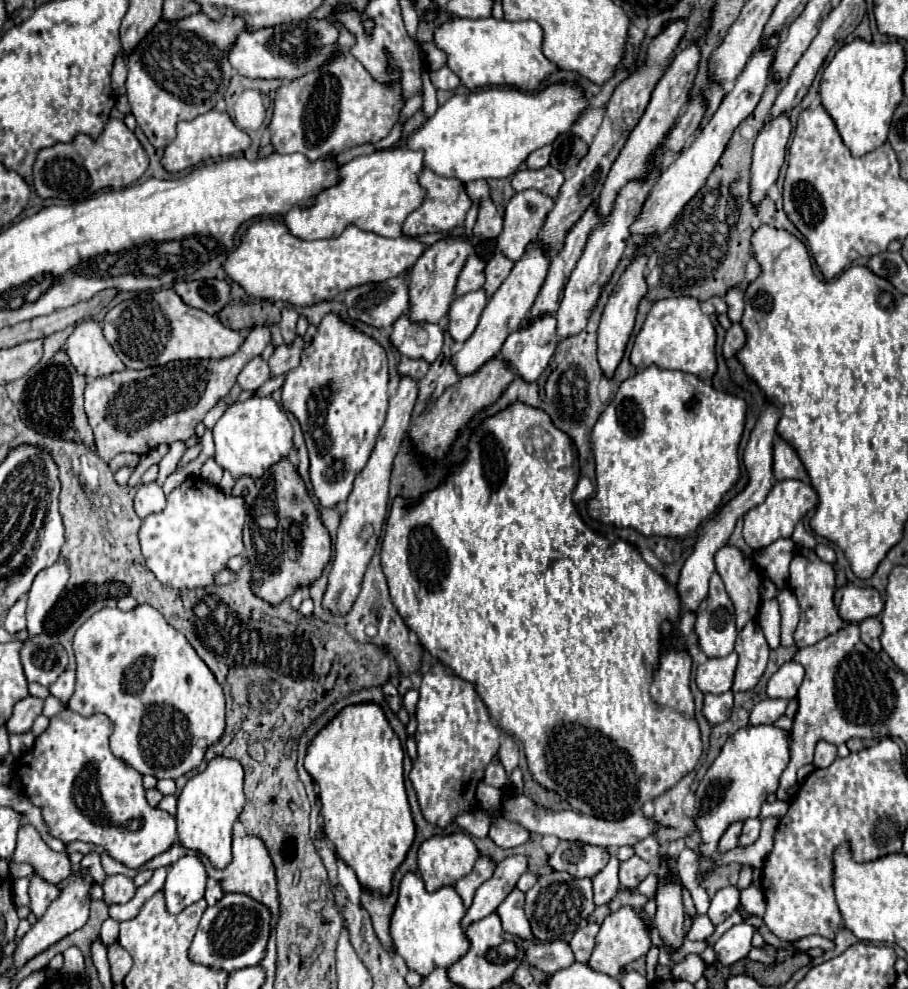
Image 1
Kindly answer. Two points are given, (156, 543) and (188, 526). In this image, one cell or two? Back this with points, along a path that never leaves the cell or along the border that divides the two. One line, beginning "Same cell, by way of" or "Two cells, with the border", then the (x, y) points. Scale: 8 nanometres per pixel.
Same cell, by way of (173, 538)

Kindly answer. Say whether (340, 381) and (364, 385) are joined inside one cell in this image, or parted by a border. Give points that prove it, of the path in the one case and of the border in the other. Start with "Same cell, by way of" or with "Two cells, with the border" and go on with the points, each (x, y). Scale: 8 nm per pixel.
Same cell, by way of (352, 388)

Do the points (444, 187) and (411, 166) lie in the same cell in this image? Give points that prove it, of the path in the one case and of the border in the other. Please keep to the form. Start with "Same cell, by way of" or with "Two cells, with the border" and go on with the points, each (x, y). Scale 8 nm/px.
Two cells, with the border (403, 235), (402, 228), (406, 218), (422, 205), (426, 197), (426, 189), (419, 181), (423, 167)

